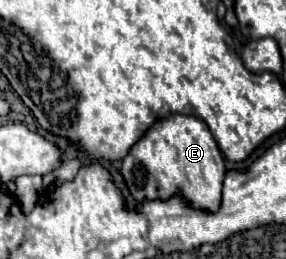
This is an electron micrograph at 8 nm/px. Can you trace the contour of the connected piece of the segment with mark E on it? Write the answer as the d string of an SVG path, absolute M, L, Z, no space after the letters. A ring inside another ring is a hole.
M180 113L156 119L122 161L124 181L136 201L166 199L180 193L192 207L206 211L220 207L224 173L224 159L208 125L200 117Z

